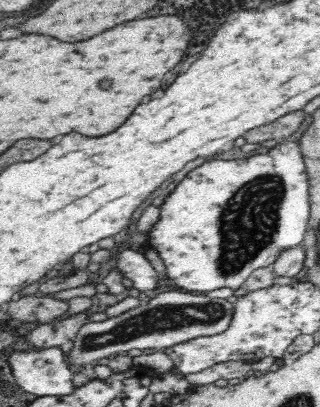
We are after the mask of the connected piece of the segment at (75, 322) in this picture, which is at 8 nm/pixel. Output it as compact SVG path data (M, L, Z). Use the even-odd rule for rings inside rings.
M83 313L72 315L63 321L56 321L38 325L32 332L26 334L22 340L28 348L32 347L35 351L42 351L48 348L59 348L67 363L67 368L72 374L80 374L85 368L82 363L72 363L70 352L74 348L75 339L79 328L88 322Z

